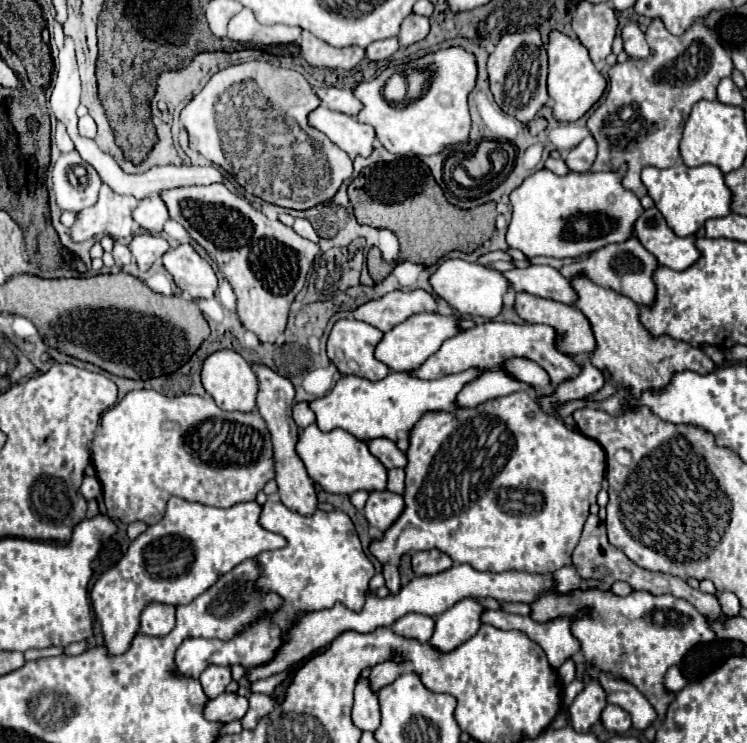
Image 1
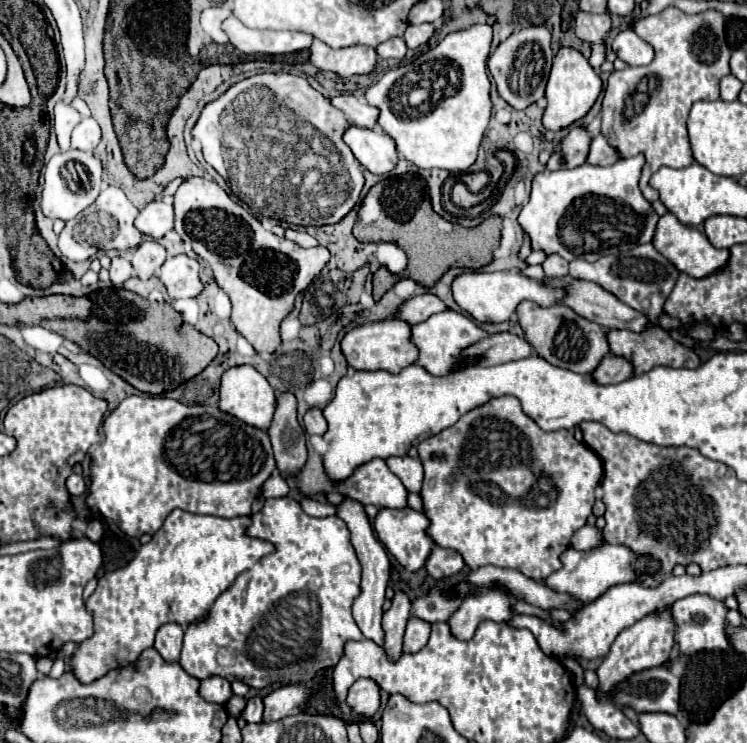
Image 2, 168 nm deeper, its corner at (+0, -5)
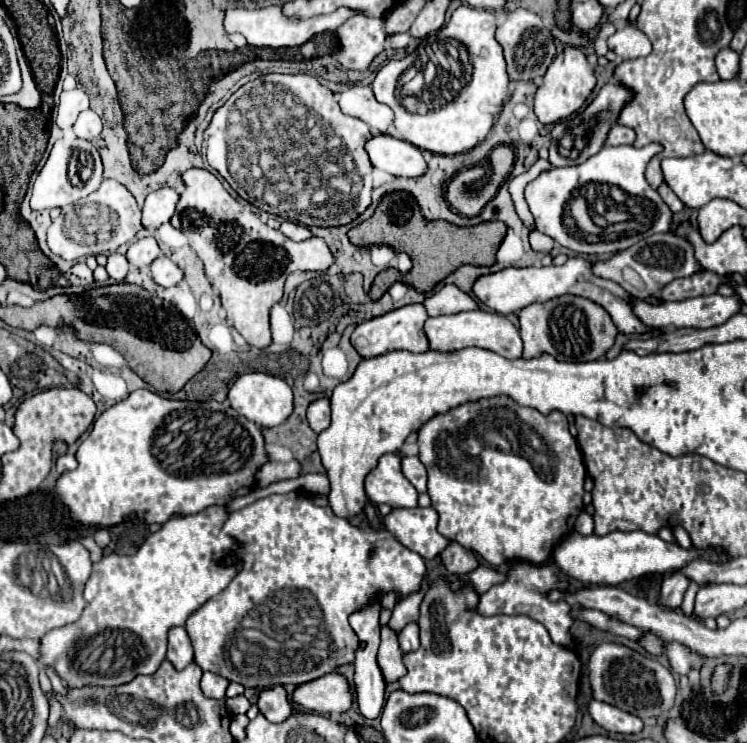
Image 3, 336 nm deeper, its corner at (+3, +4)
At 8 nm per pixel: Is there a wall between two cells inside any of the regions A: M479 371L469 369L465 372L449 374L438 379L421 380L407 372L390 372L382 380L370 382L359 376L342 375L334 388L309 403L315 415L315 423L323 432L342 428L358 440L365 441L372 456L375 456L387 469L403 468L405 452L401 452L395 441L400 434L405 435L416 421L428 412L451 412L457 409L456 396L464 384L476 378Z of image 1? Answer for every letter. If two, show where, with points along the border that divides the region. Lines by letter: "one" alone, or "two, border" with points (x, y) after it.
A: two, border (365, 441), (379, 436), (388, 437), (394, 441)

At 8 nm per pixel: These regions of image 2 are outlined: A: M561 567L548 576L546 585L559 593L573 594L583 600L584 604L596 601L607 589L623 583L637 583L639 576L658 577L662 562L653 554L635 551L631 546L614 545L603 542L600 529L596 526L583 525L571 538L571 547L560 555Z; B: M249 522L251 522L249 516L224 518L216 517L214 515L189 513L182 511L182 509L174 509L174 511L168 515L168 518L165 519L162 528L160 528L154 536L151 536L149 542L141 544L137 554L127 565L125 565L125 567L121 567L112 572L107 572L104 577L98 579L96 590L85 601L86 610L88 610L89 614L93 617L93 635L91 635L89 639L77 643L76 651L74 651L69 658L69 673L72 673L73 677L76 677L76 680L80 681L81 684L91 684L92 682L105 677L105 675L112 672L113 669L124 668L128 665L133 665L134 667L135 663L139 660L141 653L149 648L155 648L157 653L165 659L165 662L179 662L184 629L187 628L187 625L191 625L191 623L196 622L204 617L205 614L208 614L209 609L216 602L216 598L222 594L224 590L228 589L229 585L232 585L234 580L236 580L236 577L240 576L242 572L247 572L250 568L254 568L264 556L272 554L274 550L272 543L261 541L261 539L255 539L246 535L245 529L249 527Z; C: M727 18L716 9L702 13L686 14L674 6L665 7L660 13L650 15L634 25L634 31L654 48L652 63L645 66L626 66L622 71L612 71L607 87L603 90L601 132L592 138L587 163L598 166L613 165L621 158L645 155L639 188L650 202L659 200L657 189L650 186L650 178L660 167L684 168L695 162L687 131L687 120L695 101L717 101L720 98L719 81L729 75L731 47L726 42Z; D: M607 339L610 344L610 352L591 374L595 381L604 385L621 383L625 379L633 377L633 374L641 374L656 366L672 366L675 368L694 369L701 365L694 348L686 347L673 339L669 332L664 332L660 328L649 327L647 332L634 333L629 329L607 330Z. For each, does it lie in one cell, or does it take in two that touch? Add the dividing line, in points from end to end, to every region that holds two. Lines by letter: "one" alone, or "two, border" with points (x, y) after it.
A: two, border (602, 542), (587, 550), (579, 550), (571, 545)
B: two, border (184, 628), (172, 622), (164, 624), (155, 633), (154, 647)
C: two, border (601, 132), (620, 153), (621, 157)
D: two, border (611, 352), (624, 356), (634, 366), (635, 373)

